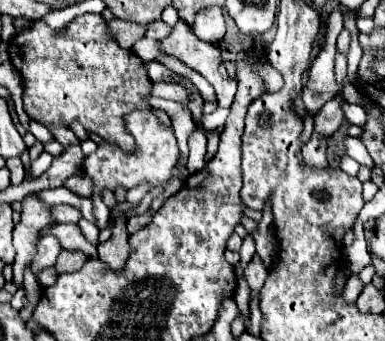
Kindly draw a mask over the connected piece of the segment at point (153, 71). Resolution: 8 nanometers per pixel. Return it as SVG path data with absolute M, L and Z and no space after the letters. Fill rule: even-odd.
M156 61L148 62L145 64L148 75L153 82L164 81L164 78L173 77L179 78L179 75L173 70L167 68L165 65Z

